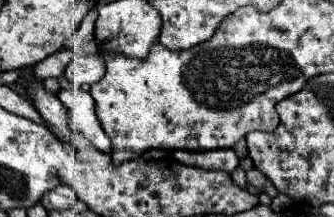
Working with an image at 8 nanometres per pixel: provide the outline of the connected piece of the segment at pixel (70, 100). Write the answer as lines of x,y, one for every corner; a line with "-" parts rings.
78,88
78,90
59,90
57,98
63,102
69,114
69,126
75,132
81,132
97,150
111,152
111,144
107,140
107,134
103,132
99,120
95,118
95,106
89,91

